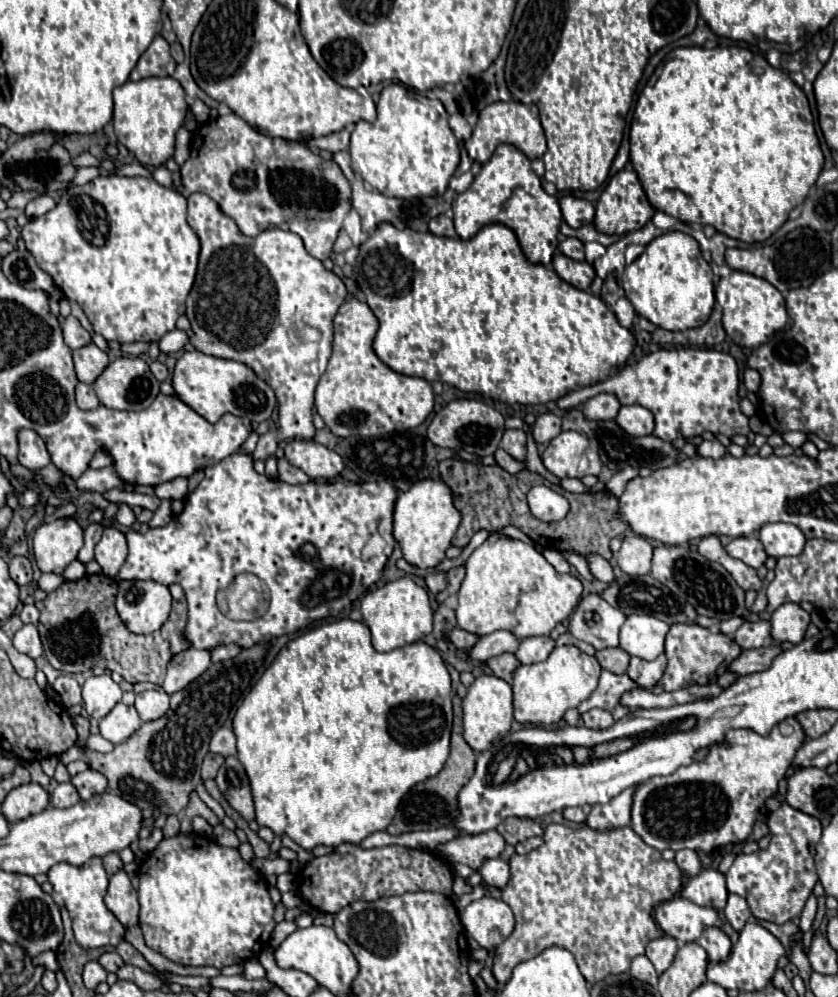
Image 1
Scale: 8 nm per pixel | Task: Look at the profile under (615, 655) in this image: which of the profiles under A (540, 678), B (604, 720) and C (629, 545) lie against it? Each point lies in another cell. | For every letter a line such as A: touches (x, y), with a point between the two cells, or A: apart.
A: touches (598, 662)
B: apart
C: apart

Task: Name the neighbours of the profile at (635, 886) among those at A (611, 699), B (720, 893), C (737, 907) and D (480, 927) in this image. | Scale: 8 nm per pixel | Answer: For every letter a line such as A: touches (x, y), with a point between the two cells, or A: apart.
A: apart
B: touches (681, 886)
C: apart
D: touches (514, 923)

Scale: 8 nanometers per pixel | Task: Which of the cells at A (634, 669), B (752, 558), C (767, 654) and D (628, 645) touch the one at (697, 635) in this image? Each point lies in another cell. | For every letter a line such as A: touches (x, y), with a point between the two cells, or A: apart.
A: touches (665, 667)
B: apart
C: touches (733, 660)
D: touches (665, 638)

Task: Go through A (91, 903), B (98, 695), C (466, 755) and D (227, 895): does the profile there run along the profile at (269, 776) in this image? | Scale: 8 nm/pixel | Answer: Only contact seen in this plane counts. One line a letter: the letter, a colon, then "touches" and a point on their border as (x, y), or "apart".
A: apart
B: apart
C: touches (439, 770)
D: apart

